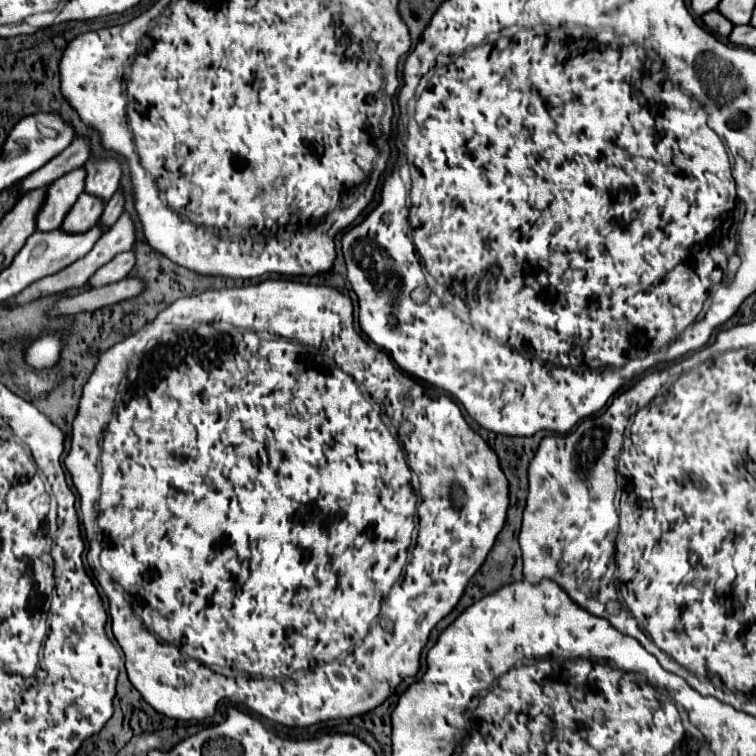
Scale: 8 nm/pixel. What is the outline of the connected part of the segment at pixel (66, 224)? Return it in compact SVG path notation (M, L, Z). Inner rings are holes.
M83 192L75 202L75 206L69 210L61 228L67 228L67 232L83 232L91 228L91 224L97 224L103 210L105 210L105 202L99 200L99 196Z

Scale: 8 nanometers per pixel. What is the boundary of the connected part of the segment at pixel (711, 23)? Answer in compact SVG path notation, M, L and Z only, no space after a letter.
M717 10L707 12L707 14L703 16L703 22L705 22L713 32L717 32L717 34L721 34L721 36L731 34L731 30L733 30L733 22L729 22L729 20L727 20L721 12L717 12Z

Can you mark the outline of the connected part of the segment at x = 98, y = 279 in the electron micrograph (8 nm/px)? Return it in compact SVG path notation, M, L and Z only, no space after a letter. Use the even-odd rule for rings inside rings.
M135 250L121 252L109 264L99 268L99 272L95 272L95 276L91 278L89 284L93 288L99 288L99 286L105 286L105 284L111 284L111 282L119 282L131 272L133 266L135 266Z

